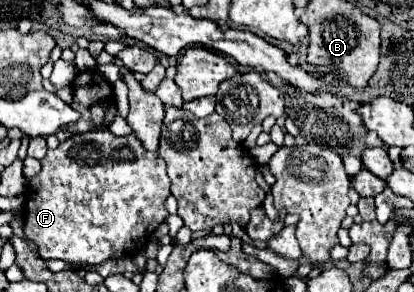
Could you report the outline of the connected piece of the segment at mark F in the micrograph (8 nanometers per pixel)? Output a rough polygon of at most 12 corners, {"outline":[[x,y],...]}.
{"outline":[[107,129],[49,149],[23,233],[75,267],[165,221],[163,159]]}

